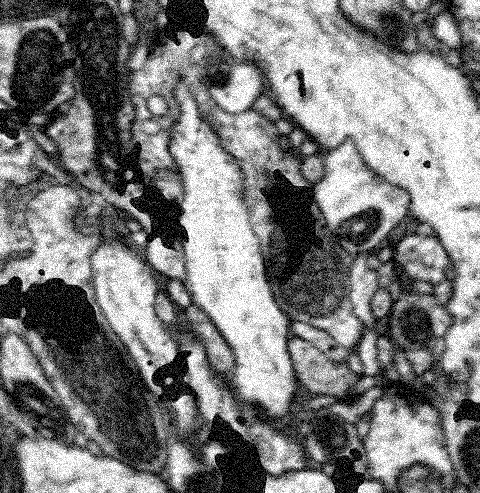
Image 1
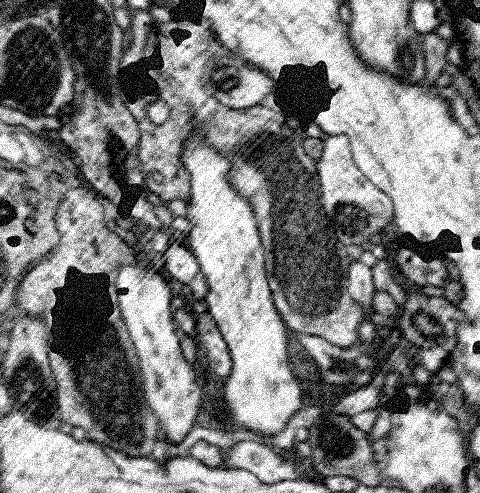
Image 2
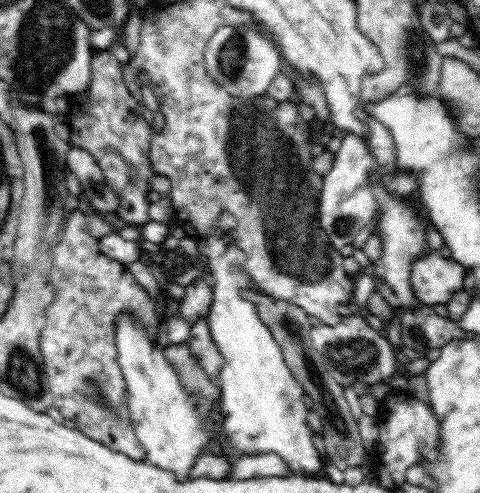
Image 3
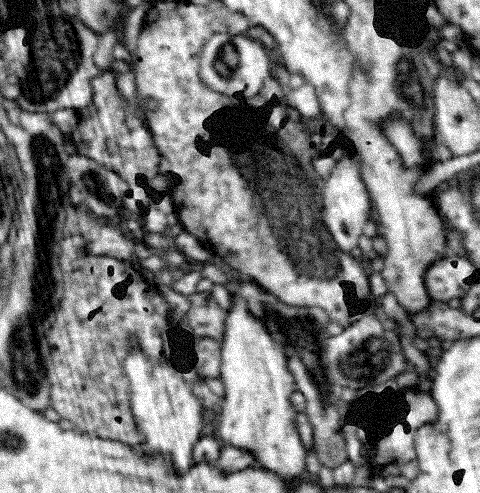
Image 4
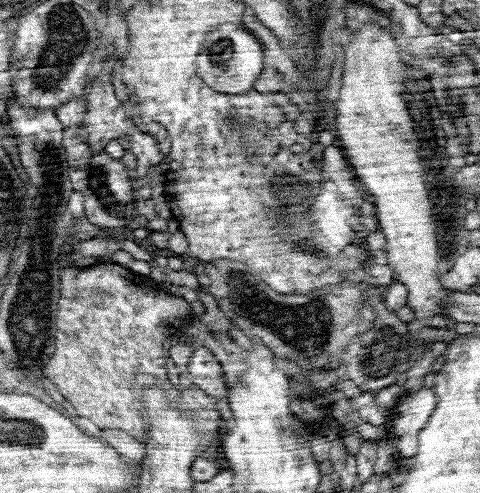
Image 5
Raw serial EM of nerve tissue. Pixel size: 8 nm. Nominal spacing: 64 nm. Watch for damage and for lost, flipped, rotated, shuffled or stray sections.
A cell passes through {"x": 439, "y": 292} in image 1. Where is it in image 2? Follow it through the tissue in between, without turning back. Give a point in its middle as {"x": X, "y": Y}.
{"x": 454, "y": 291}

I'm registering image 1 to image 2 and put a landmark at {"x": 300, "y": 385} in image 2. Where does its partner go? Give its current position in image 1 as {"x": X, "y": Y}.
{"x": 302, "y": 375}

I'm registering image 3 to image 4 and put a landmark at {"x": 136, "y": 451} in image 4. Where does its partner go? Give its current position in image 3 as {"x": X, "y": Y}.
{"x": 132, "y": 464}

